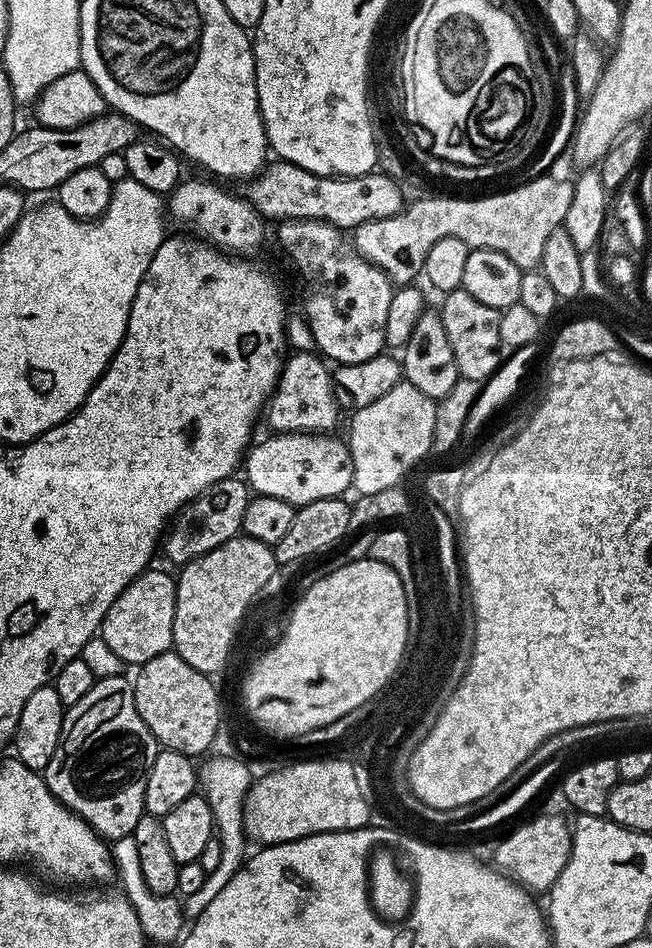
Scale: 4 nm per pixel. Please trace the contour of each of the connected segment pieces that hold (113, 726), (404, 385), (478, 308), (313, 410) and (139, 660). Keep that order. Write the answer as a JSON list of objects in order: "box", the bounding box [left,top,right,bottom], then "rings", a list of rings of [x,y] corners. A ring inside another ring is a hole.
[{"box":[42,675,158,842],"rings":[[[127,675],[99,677],[79,707],[85,712],[67,725],[60,747],[42,775],[58,802],[84,817],[105,840],[115,842],[131,836],[134,826],[146,815],[146,778],[154,766],[158,745],[134,706]]]},{"box":[346,380,436,497],"rings":[[[401,380],[381,398],[351,413],[346,443],[352,456],[352,488],[359,497],[397,487],[404,474],[431,453],[436,405],[412,383]]]},{"box":[438,290,502,382],"rings":[[[463,290],[449,292],[443,297],[444,305],[438,311],[450,350],[454,354],[456,371],[463,379],[484,382],[495,374],[502,363],[502,349],[498,338],[501,309],[485,306],[474,294]]]},{"box":[266,352,338,434],"rings":[[[300,352],[297,356],[287,357],[280,383],[266,405],[266,420],[273,424],[277,433],[318,432],[328,434],[336,424],[338,405],[332,395],[332,381],[329,369],[324,369],[325,361],[319,355],[311,356]]]},{"box":[102,570,176,666],"rings":[[[146,570],[137,580],[130,582],[130,586],[126,586],[126,590],[122,590],[122,594],[118,594],[114,606],[110,606],[110,610],[104,615],[102,638],[106,642],[106,646],[110,646],[110,650],[114,650],[114,654],[118,654],[118,658],[122,658],[125,665],[128,666],[132,666],[132,664],[139,666],[150,662],[150,658],[172,648],[176,576],[173,573],[152,571]]]}]

